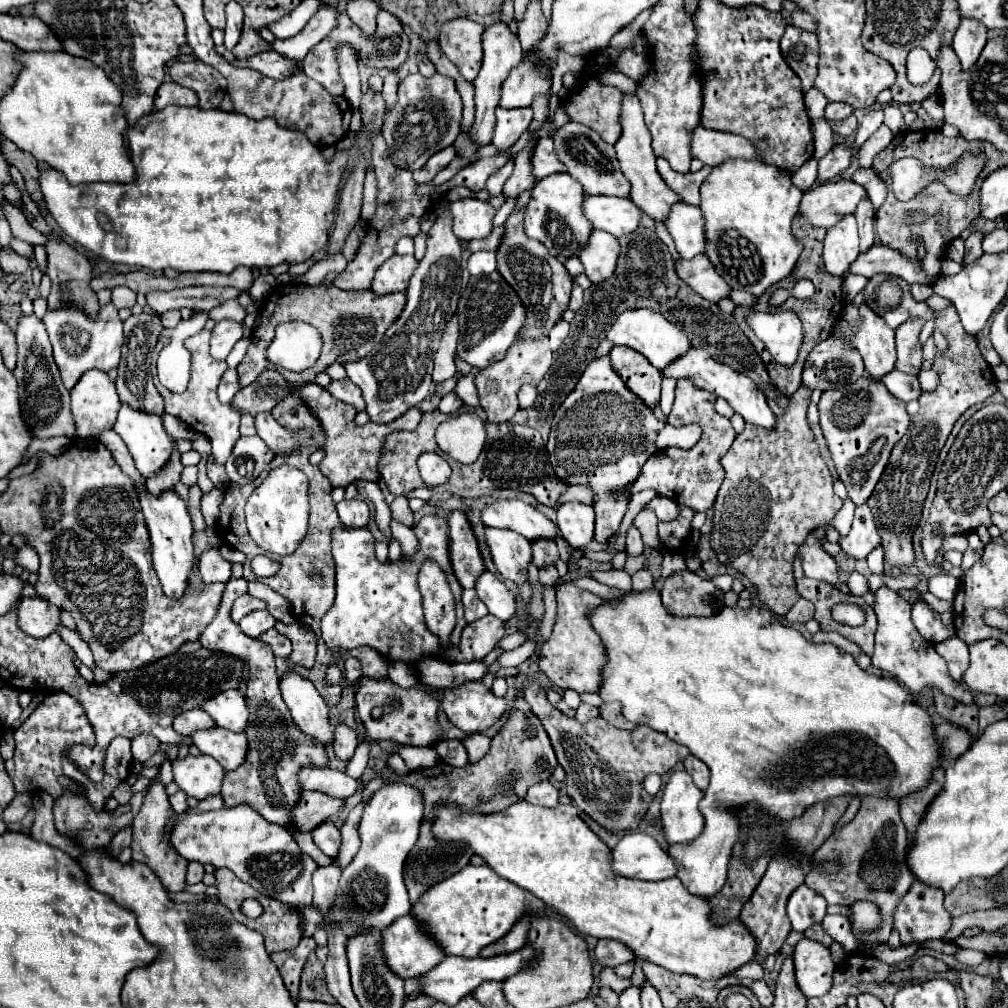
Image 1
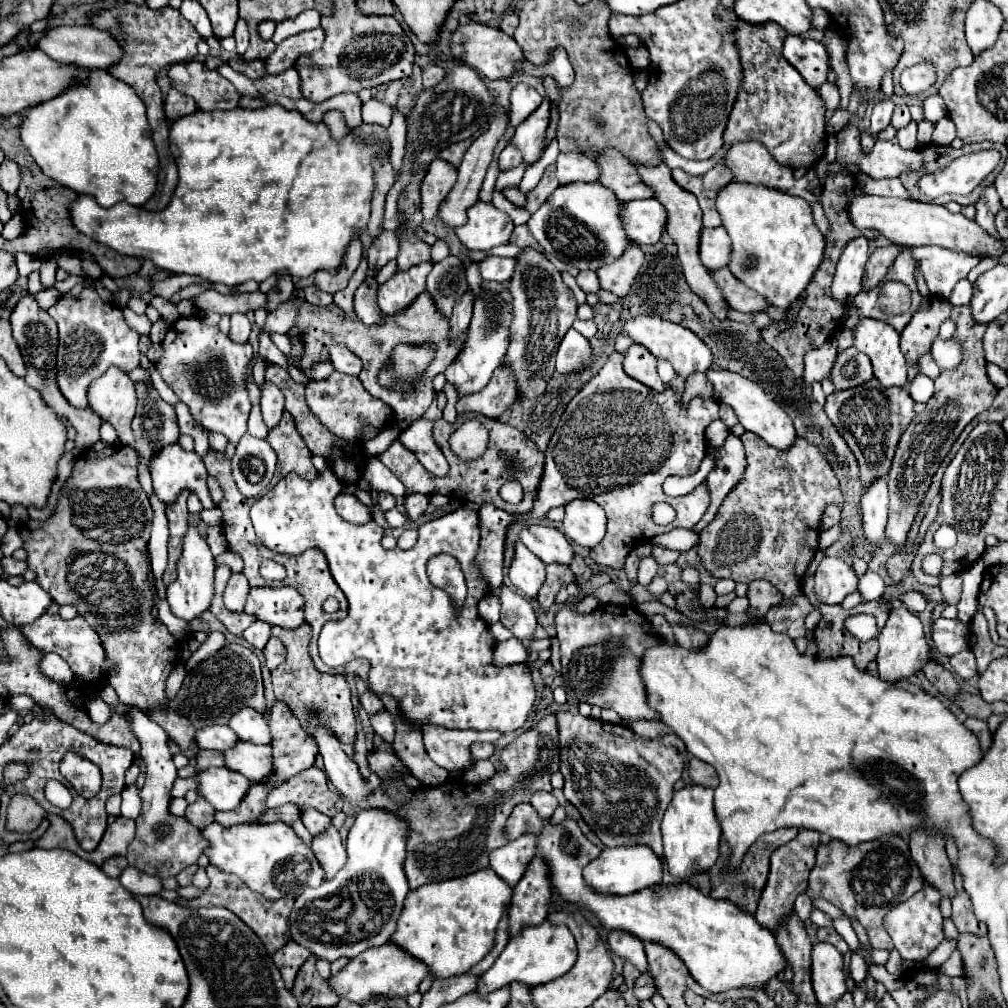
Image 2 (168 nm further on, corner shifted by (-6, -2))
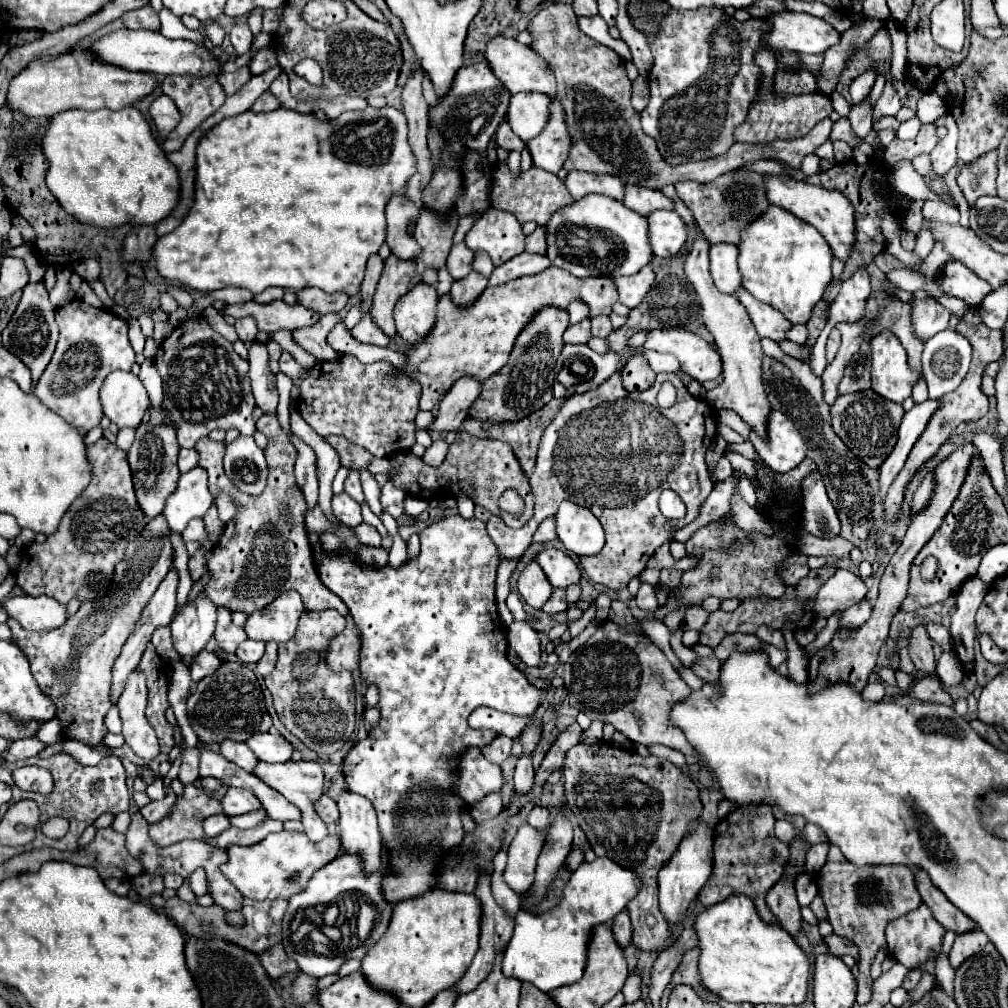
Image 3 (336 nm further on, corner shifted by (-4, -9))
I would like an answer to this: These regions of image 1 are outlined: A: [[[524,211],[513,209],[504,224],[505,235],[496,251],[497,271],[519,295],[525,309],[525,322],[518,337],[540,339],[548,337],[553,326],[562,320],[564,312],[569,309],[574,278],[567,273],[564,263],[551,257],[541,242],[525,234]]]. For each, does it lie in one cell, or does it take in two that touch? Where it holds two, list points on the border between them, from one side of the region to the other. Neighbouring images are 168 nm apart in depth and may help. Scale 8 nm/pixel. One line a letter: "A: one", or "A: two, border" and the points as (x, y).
A: one

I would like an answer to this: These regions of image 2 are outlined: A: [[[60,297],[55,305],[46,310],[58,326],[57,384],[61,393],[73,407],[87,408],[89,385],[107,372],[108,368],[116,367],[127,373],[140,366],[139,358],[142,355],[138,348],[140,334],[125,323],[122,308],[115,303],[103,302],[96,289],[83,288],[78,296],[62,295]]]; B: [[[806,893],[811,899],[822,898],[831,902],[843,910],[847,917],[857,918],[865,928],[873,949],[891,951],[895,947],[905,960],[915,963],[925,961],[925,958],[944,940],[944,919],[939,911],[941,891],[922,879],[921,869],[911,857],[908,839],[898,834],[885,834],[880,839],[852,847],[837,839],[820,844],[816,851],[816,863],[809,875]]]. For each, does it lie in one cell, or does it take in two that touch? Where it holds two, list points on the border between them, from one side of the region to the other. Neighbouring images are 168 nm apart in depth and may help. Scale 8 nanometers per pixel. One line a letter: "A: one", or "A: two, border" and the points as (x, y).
A: one
B: two, border (926, 883), (901, 903), (897, 903), (883, 917), (883, 927), (894, 946)

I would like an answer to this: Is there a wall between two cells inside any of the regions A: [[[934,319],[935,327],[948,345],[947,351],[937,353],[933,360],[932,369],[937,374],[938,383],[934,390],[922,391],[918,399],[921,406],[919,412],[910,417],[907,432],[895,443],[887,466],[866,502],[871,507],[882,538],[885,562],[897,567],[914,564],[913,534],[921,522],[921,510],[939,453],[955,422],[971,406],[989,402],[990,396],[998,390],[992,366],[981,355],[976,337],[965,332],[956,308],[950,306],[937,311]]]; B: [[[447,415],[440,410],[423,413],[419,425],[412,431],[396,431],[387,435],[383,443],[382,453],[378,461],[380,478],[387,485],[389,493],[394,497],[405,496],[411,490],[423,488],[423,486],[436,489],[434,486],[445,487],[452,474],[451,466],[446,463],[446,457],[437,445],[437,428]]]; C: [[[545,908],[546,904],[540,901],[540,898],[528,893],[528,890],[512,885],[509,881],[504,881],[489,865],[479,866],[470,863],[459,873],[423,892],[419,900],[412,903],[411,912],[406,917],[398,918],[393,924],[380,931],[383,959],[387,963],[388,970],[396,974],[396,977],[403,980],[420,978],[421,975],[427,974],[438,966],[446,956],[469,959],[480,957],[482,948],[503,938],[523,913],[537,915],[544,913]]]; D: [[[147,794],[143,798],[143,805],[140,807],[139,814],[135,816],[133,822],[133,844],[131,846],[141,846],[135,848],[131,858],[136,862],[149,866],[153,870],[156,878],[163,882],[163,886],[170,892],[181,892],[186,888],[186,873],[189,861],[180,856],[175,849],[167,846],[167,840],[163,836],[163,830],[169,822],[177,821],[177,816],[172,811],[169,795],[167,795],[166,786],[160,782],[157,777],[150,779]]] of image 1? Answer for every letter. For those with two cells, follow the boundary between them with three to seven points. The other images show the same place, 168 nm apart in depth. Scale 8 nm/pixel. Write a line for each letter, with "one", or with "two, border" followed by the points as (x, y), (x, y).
A: one
B: two, border (443, 456), (427, 451), (416, 460), (420, 477), (427, 485)
C: two, border (410, 912), (421, 929), (430, 936), (446, 955)
D: one

